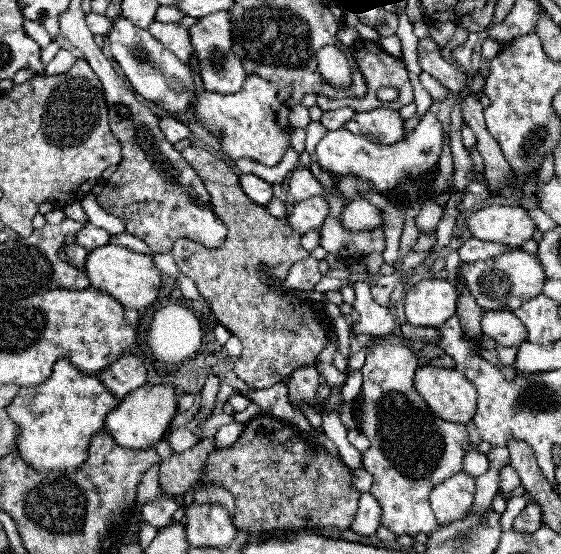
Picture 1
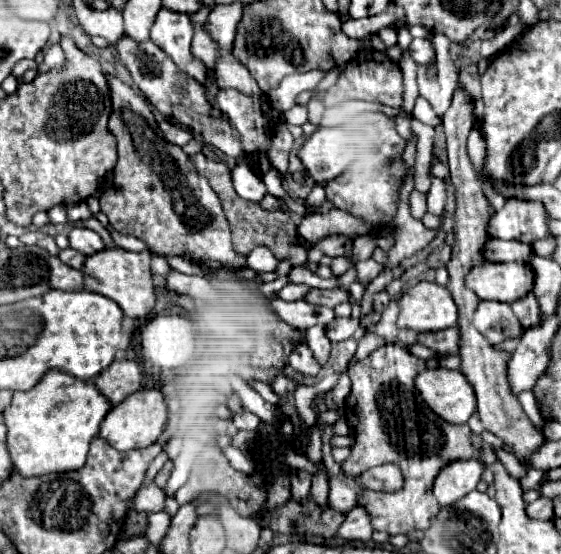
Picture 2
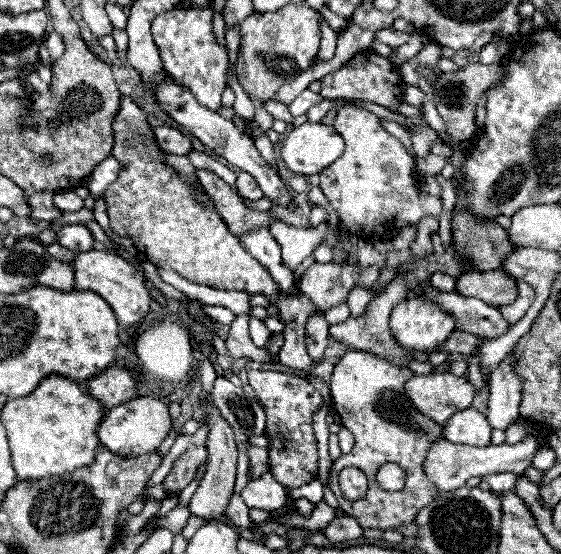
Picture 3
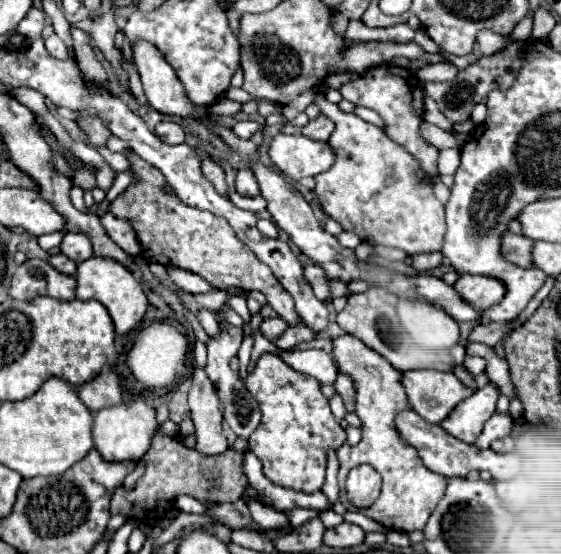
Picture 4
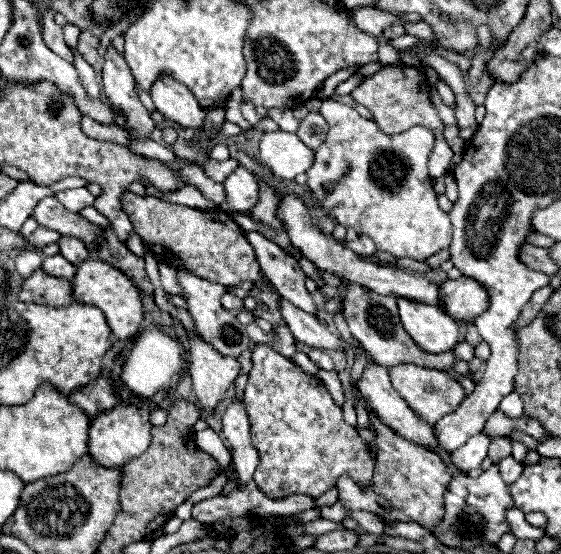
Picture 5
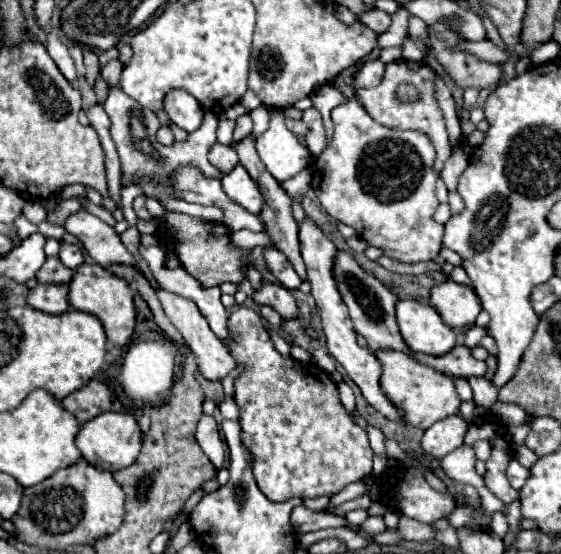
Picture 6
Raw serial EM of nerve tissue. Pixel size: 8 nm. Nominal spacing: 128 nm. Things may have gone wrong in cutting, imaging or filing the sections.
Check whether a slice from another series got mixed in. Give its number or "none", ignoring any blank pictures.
none

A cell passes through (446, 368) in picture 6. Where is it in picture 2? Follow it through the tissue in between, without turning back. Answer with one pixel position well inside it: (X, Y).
(299, 314)

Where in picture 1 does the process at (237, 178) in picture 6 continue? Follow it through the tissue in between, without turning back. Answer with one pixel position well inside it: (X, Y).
(257, 190)

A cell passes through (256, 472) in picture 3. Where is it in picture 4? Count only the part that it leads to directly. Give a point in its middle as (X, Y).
(171, 470)

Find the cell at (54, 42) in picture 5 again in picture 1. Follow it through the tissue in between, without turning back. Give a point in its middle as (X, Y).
(63, 63)

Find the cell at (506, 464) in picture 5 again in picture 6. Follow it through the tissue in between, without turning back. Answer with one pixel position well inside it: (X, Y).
(517, 474)

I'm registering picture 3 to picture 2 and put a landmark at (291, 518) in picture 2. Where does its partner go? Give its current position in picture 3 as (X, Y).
(295, 515)

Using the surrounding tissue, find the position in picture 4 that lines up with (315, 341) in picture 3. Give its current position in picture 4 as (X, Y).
(319, 327)

